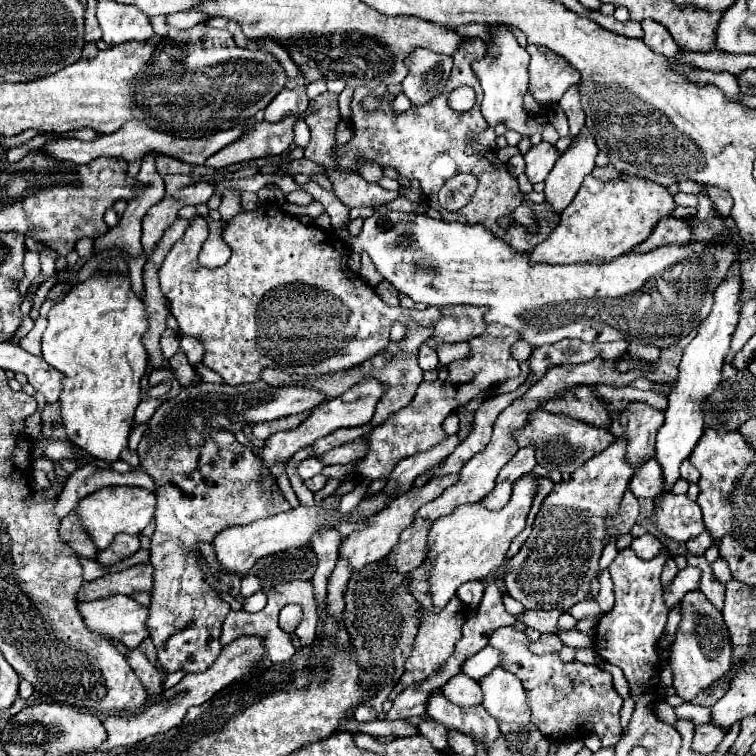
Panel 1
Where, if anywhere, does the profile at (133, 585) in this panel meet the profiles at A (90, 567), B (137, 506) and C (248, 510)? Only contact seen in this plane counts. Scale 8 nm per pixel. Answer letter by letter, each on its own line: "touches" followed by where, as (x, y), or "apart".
A: touches (97, 577)
B: apart
C: touches (152, 575)

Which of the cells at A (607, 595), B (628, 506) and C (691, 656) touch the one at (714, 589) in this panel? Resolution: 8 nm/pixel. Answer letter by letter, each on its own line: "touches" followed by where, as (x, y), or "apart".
A: apart
B: apart
C: touches (709, 601)

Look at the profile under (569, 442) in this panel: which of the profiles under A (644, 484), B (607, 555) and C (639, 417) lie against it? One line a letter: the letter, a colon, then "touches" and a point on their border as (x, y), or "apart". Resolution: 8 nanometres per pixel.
A: apart
B: apart
C: touches (612, 434)

